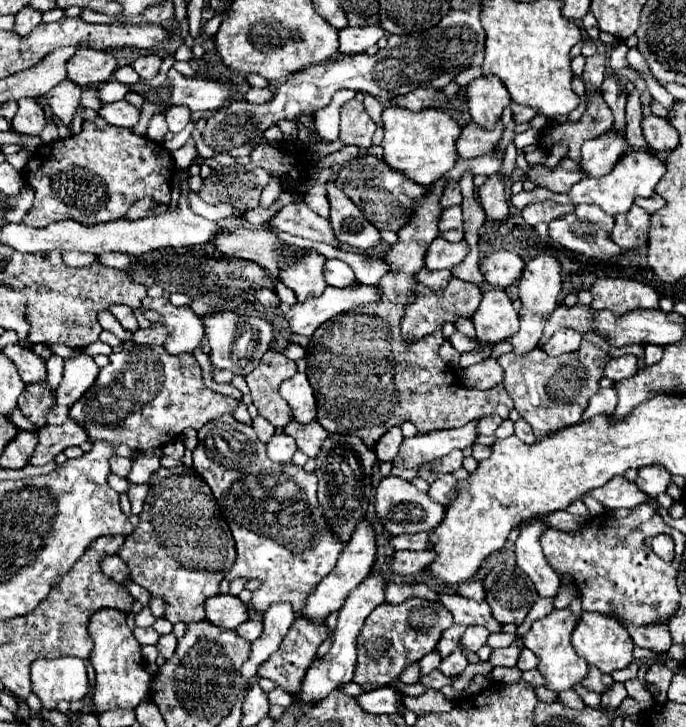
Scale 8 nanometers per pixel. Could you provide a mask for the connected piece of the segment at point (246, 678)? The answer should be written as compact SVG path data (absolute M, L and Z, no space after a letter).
M279 602L277 606L271 606L265 614L263 614L263 624L265 630L261 634L261 638L257 638L257 642L253 642L251 646L251 658L243 664L241 674L243 674L243 684L249 684L251 678L257 674L257 666L261 662L265 662L281 644L283 636L287 634L287 626L289 620L293 620L293 608L289 606L289 602Z

